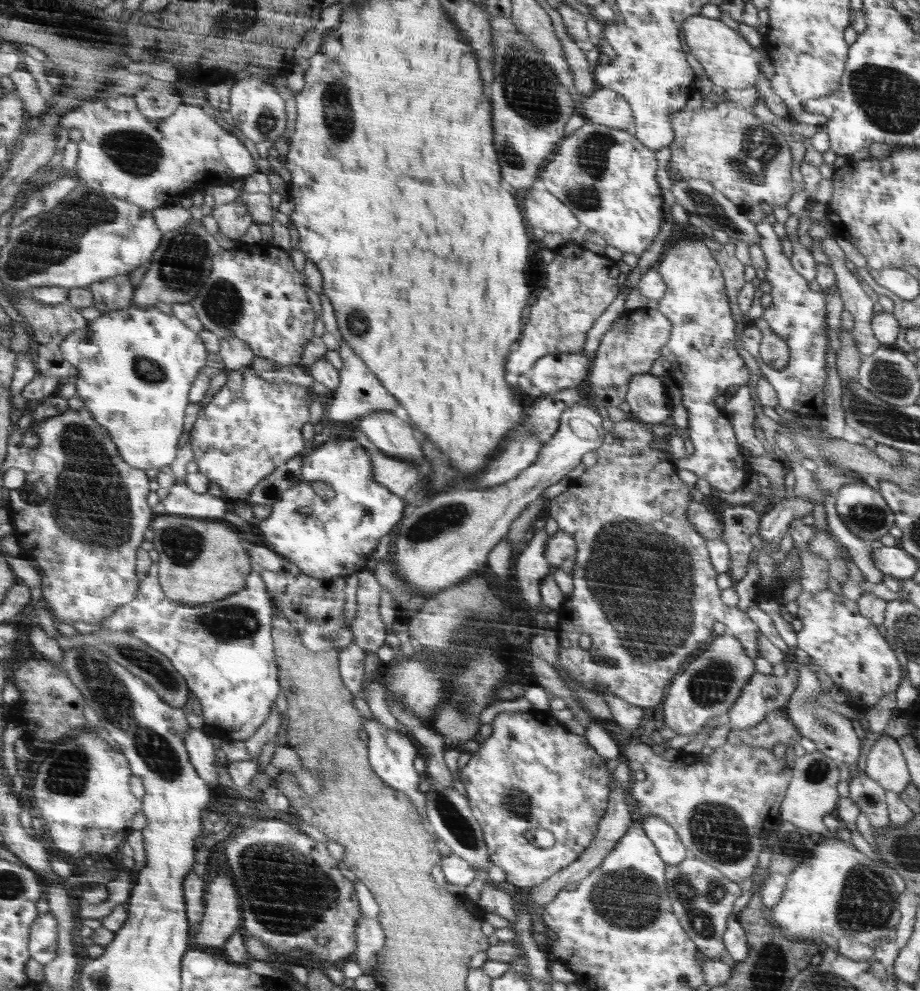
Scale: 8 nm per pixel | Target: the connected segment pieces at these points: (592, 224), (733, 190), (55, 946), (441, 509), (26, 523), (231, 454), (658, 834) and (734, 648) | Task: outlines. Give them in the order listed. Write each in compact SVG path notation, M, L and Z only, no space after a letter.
M586 120L582 127L561 141L558 154L554 154L542 172L540 186L569 206L581 223L604 238L608 246L640 257L653 244L662 222L665 222L664 200L662 188L656 182L656 168L654 150L628 130Z
M734 102L686 108L673 112L669 118L672 119L673 130L676 132L676 140L667 146L671 152L669 166L680 174L682 179L698 178L710 182L716 190L720 190L729 201L742 210L745 206L758 206L760 202L768 204L772 209L784 207L792 198L792 154L784 134L774 123L765 122L746 108L738 108Z
M54 912L42 914L34 922L31 938L31 954L43 966L51 964L58 958L60 951L58 918Z
M578 404L562 412L556 433L541 446L537 461L519 477L504 485L479 490L440 491L419 508L409 509L399 527L397 540L398 574L415 592L433 597L486 566L488 553L545 490L561 481L582 458L604 444L603 418L595 406Z
M81 408L80 410L70 409L64 414L48 418L40 423L33 422L29 429L30 432L38 434L41 439L41 445L36 449L26 448L22 440L23 436L12 434L10 438L10 456L4 464L4 472L8 472L11 468L22 469L27 475L25 485L19 490L7 491L7 501L14 510L14 516L18 516L14 524L14 531L24 548L24 554L30 558L36 565L40 576L42 577L42 590L44 598L50 604L50 612L56 616L57 624L62 622L77 625L80 629L91 629L102 626L102 621L118 608L131 604L136 601L138 594L141 592L141 581L138 579L138 550L142 548L142 544L146 542L146 532L152 530L154 518L153 507L148 504L148 496L150 496L150 476L144 470L135 468L126 462L121 456L121 451L117 446L117 442L112 438L109 428L106 428L101 422L94 418L90 410Z
M250 367L240 370L226 370L228 381L212 400L199 412L198 420L190 432L190 441L195 451L195 462L200 472L210 481L222 486L225 498L245 502L257 485L274 470L286 465L307 446L302 438L302 426L310 422L308 406L312 404L310 389L294 383L273 383L254 375Z
M648 816L641 821L645 833L652 839L665 866L678 866L688 852L676 830L660 816Z
M727 631L714 637L714 642L700 655L696 655L690 664L674 677L669 694L663 702L664 725L676 732L677 736L698 732L708 720L728 713L754 672L756 668L753 658L745 652L745 647L736 636Z

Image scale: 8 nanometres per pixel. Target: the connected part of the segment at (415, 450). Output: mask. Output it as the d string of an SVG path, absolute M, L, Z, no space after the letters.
M390 410L372 411L356 425L384 455L410 458L412 462L422 460L420 444L414 438L414 428L404 424Z

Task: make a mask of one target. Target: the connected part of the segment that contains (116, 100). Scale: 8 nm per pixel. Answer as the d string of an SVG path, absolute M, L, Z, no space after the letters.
M118 95L100 101L86 102L80 109L63 116L62 127L79 128L83 132L79 143L79 160L76 174L96 190L130 200L146 210L173 207L186 196L198 198L217 186L234 184L242 176L258 170L254 156L242 144L234 131L226 130L214 116L207 115L200 107L182 104L169 120L153 121L140 111L135 96Z

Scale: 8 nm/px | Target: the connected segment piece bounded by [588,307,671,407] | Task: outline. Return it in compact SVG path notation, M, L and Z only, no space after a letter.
M642 307L634 310L632 316L625 313L614 320L610 330L602 336L589 369L589 381L596 394L610 406L622 404L626 400L630 379L636 374L650 373L670 333L671 322L658 309Z

